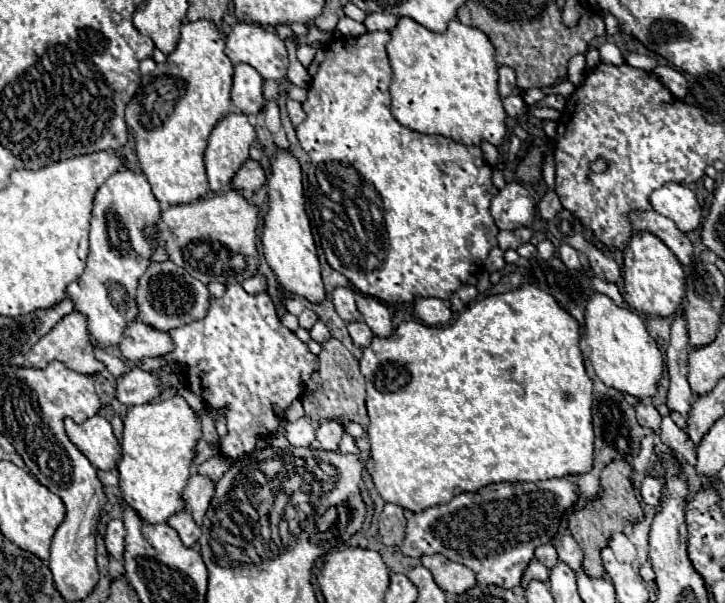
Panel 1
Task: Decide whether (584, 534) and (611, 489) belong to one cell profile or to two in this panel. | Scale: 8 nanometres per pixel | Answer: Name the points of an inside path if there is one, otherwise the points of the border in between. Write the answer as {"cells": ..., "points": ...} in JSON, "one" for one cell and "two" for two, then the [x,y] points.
{"cells":"one","points":[[601,513]]}

